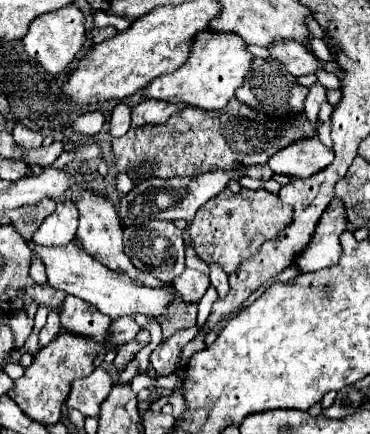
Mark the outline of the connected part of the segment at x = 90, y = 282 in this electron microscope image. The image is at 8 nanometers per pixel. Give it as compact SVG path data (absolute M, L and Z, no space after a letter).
M76 241L68 243L68 247L36 247L34 255L42 257L48 273L48 283L54 289L60 289L68 295L74 295L92 303L98 311L102 311L112 319L132 317L134 313L142 313L150 319L156 319L166 315L168 305L174 301L172 291L168 291L166 287L152 289L130 279L128 275L108 271L108 267L104 267L102 263L96 263L96 259L92 259L84 249L80 249Z

